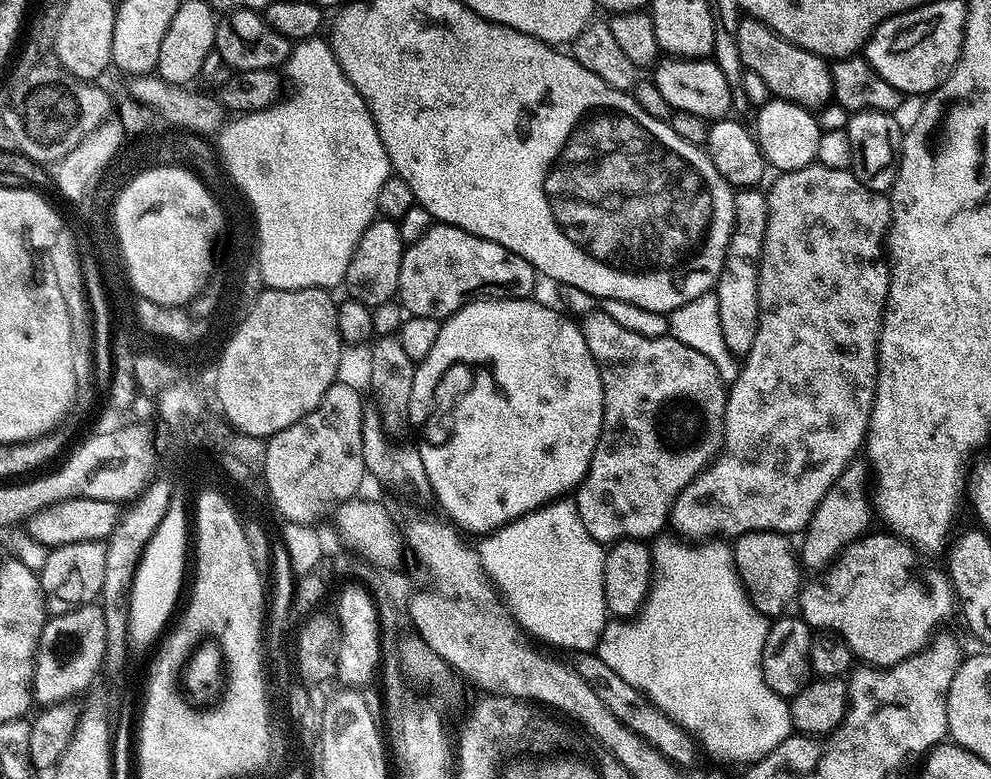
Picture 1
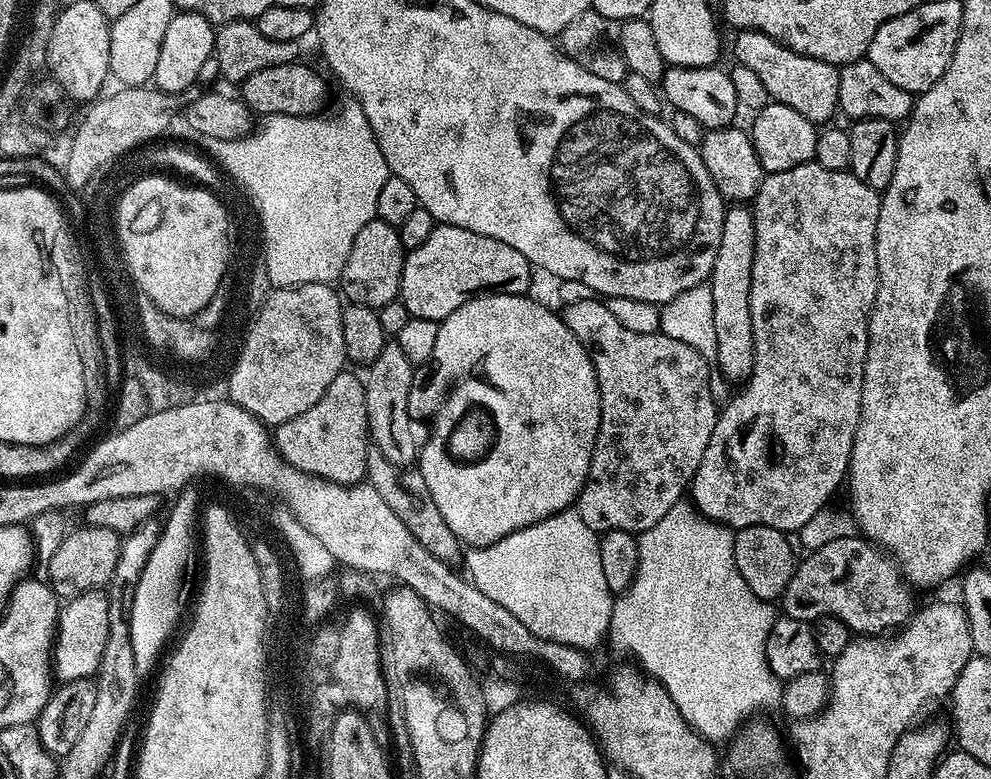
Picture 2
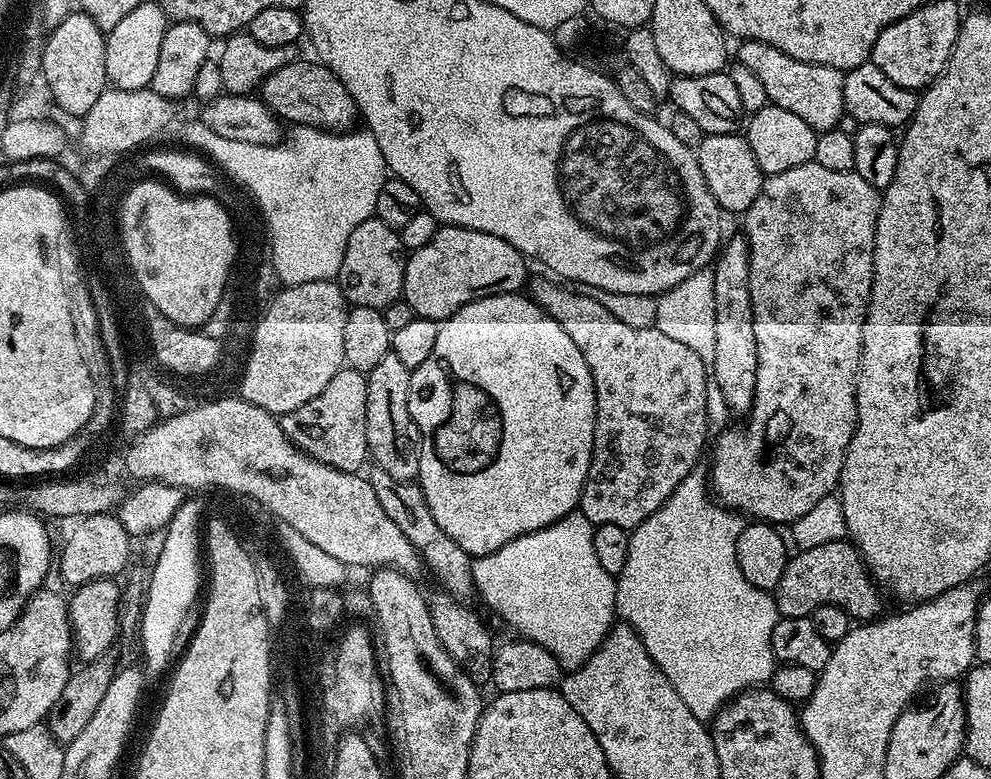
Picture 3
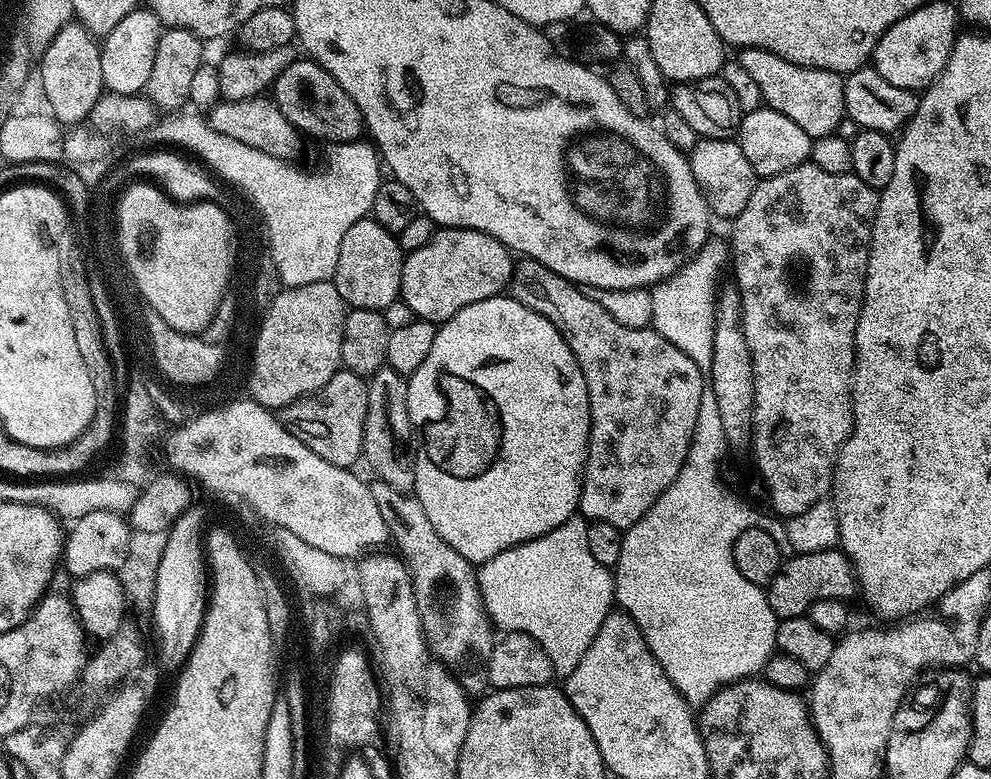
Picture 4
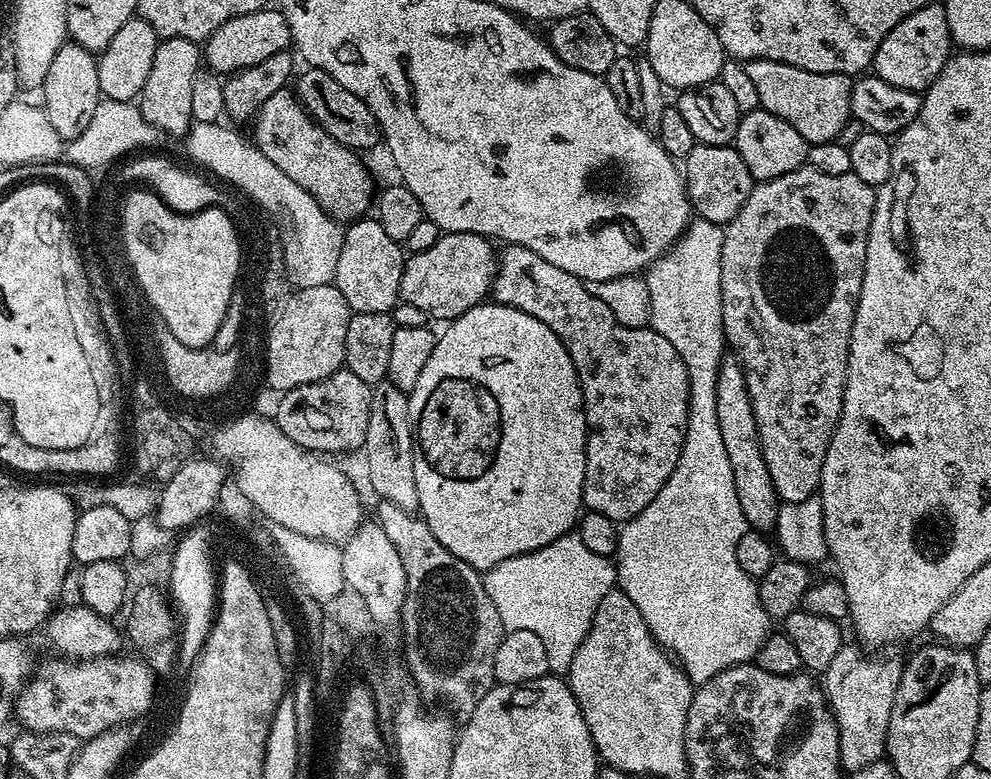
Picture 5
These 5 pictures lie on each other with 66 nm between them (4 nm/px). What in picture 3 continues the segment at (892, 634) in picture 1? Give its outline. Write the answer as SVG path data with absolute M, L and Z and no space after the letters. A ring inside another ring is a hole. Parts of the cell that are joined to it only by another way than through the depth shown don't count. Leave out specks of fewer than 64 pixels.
M843 538L814 549L797 551L789 559L786 570L782 570L782 578L774 589L774 599L781 617L811 617L818 606L833 604L846 610L853 621L871 622L881 615L879 591L881 589L872 579L856 545Z

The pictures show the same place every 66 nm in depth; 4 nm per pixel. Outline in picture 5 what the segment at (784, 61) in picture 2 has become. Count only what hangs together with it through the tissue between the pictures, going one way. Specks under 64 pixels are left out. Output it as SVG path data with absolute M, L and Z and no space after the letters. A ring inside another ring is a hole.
M750 60L744 64L746 75L754 82L758 90L758 102L765 112L782 118L782 122L790 122L798 134L807 140L809 145L821 144L837 139L847 124L850 124L852 114L853 81L842 74L814 74L810 70L802 70L798 66L790 66L773 60Z

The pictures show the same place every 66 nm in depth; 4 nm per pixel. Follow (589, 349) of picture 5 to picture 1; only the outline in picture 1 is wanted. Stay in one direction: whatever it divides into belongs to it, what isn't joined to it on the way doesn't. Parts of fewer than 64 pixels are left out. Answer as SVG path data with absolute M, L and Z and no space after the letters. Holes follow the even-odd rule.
M593 310L587 313L579 321L579 326L586 338L586 346L590 346L590 354L600 365L600 377L604 383L604 421L598 438L598 446L590 458L588 473L584 475L583 480L580 481L574 492L574 503L578 510L578 518L582 518L582 526L586 526L586 530L590 530L593 538L605 546L611 546L617 540L647 541L648 536L652 536L651 538L659 537L669 523L672 507L678 498L678 494L682 494L684 487L699 472L703 472L720 455L724 447L724 415L728 401L726 385L722 382L714 362L710 362L710 358L706 358L706 354L698 354L698 350L690 350L686 346L682 346L682 342L678 342L670 334L658 338L642 338L642 334L634 334L634 330L626 330L623 326L618 326L618 322L614 322L614 318L607 316L603 310Z

